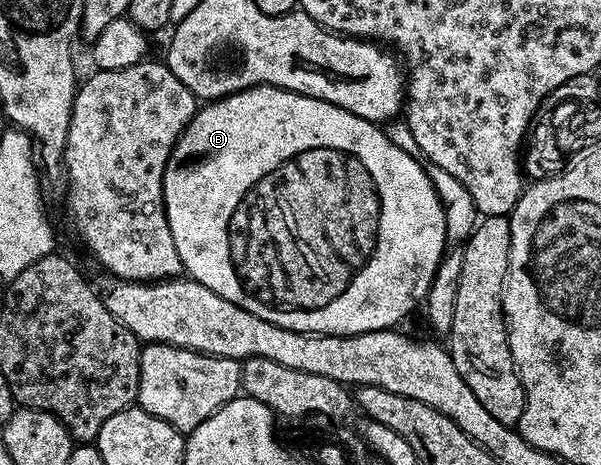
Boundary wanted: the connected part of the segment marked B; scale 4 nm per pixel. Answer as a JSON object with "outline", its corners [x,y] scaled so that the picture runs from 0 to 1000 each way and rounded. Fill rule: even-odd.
{"outline":[[[424,183],[419,191],[404,191],[363,217],[334,224],[319,249],[319,262],[306,275],[304,290],[293,301],[275,378],[293,389],[278,391],[273,400],[273,452],[288,499],[295,501],[296,557],[303,557],[306,568],[304,585],[349,617],[349,626],[369,634],[369,643],[383,643],[383,652],[429,677],[429,686],[443,686],[483,712],[554,716],[574,725],[664,701],[664,690],[691,656],[694,662],[704,649],[742,542],[742,462],[705,355],[669,325],[669,316],[656,316],[644,284],[627,262],[602,256],[556,222],[486,200],[479,191]]]}

